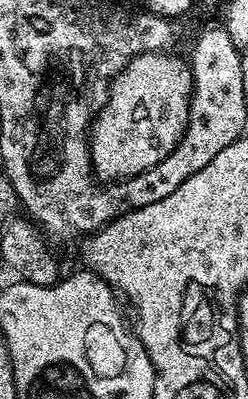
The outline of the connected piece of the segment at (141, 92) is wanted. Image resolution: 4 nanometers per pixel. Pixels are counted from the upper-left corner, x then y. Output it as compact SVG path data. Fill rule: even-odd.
M172 51L139 53L121 72L113 78L108 91L108 101L96 115L88 134L88 151L92 159L95 176L101 182L122 181L145 173L154 167L182 139L184 128L188 126L188 102L192 95L192 66L187 60L175 57Z

